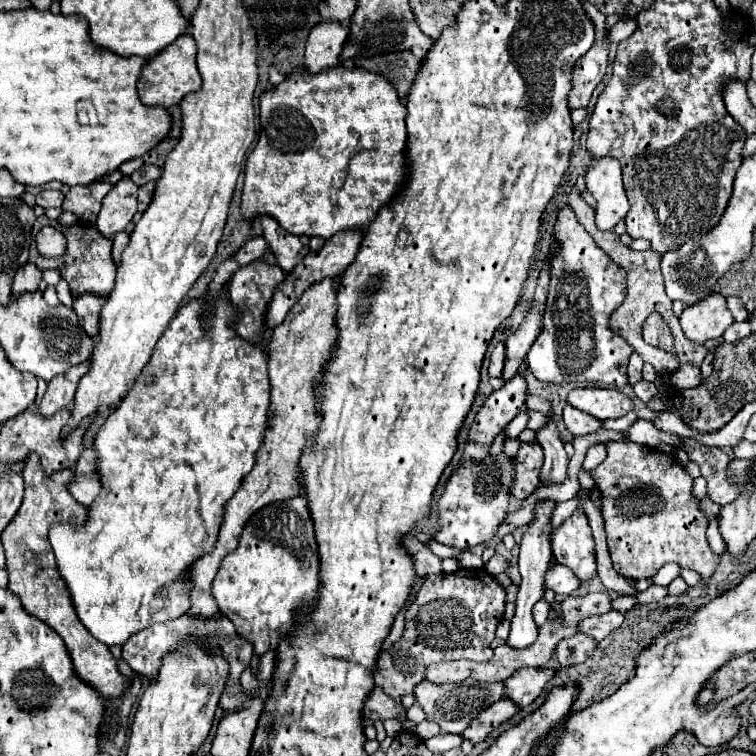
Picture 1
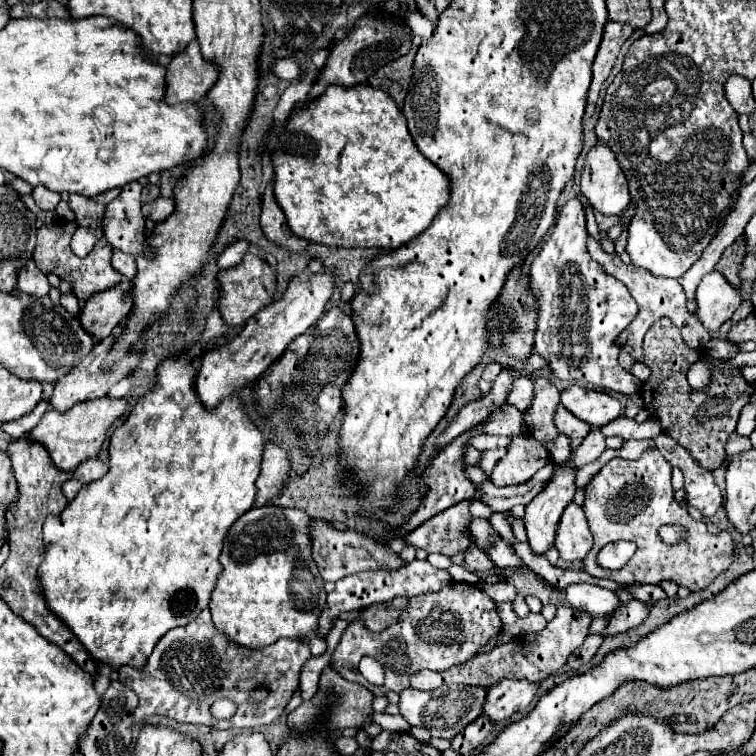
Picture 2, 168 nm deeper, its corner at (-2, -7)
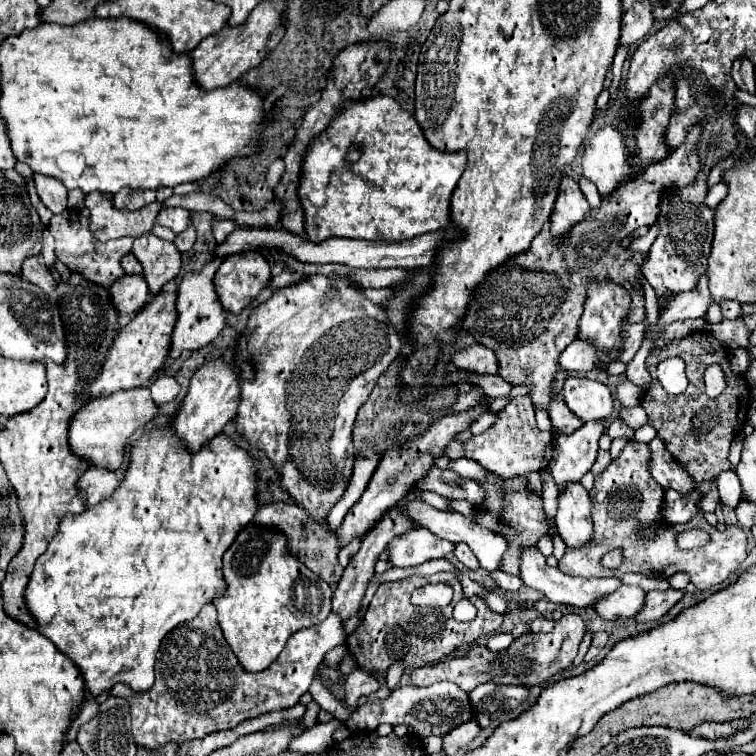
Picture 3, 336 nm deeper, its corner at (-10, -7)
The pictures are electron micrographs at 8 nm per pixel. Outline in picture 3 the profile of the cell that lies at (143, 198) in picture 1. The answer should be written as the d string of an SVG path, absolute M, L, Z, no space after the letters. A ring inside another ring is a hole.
M181 207L161 209L157 215L157 223L163 227L169 227L173 233L181 233L189 225L189 211L181 209Z

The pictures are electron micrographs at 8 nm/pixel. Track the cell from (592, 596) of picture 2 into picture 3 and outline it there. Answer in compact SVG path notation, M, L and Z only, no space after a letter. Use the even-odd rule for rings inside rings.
M623 585L619 591L607 595L607 599L599 599L595 605L597 615L605 619L627 619L635 617L645 605L645 591L641 587Z

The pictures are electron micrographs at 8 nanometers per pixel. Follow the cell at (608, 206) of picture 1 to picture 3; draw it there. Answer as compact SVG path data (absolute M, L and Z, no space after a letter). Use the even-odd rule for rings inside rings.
M605 125L585 141L583 175L597 185L601 197L607 197L613 189L627 181L629 173L631 167L627 163L627 149L617 127Z

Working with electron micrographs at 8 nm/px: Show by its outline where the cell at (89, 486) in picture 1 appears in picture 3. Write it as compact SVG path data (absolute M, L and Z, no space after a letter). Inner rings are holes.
M91 465L79 479L79 491L85 495L87 505L97 505L111 497L119 487L119 479L113 471Z

